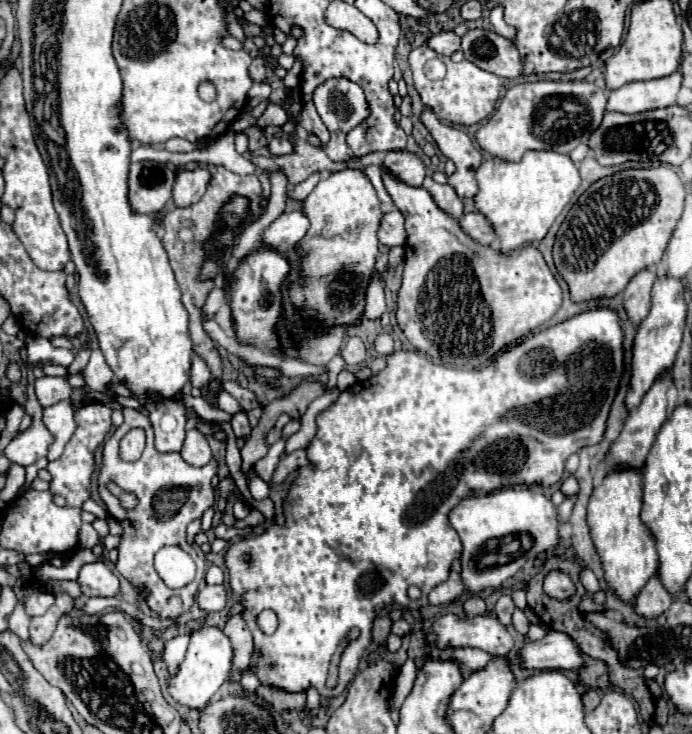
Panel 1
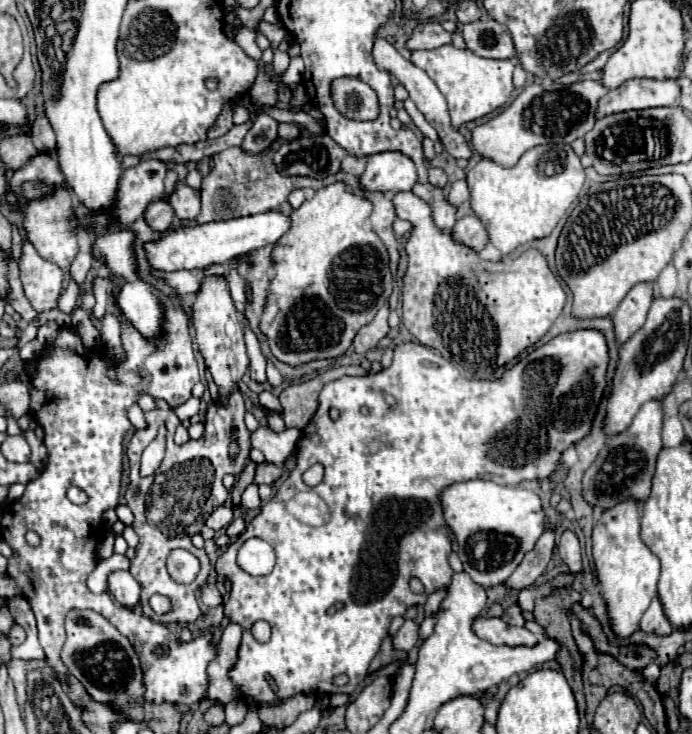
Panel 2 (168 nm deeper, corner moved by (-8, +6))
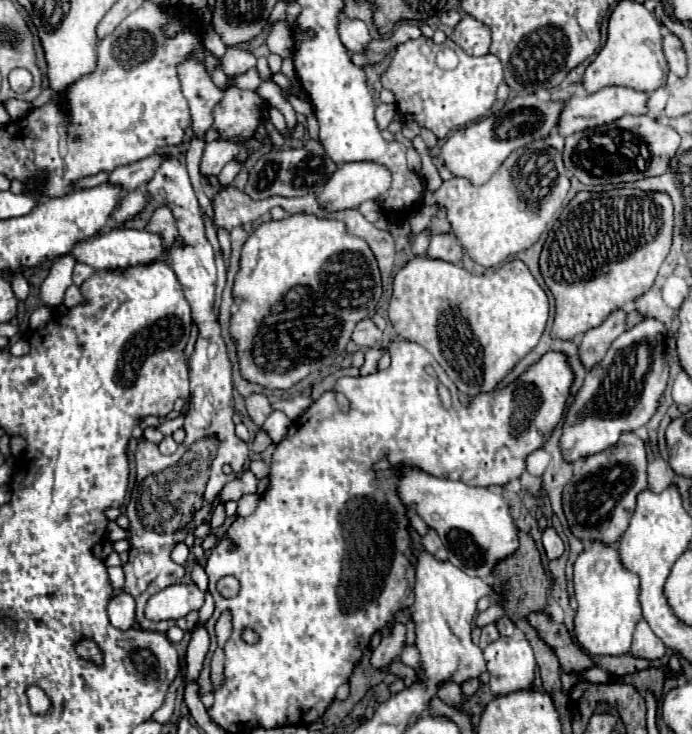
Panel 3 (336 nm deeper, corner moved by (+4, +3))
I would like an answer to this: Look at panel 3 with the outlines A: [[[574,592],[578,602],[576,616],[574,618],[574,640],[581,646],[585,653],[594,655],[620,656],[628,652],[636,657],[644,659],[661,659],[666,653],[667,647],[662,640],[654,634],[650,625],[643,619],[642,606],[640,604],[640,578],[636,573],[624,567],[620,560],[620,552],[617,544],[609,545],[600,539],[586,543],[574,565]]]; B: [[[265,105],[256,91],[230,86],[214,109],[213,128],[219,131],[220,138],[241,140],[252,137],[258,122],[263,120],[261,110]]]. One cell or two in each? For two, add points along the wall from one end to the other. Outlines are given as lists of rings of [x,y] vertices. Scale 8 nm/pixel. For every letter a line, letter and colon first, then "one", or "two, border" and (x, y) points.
A: two, border (642, 617), (633, 628), (629, 651)
B: one

